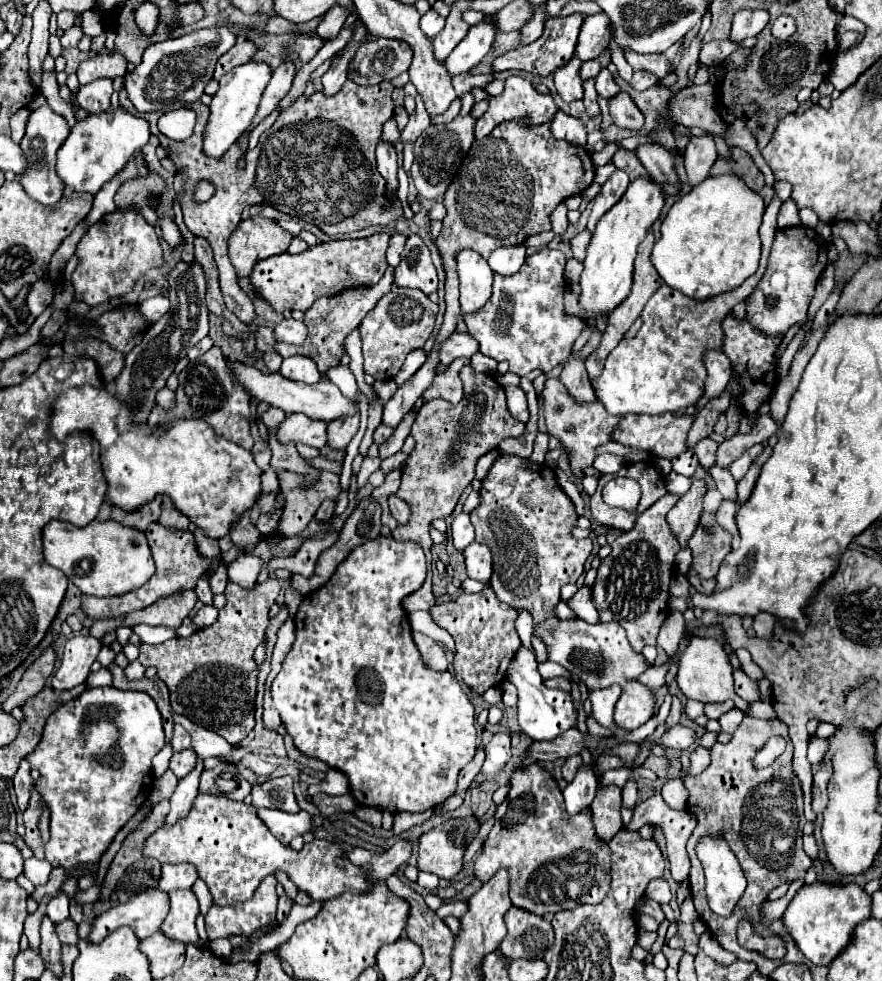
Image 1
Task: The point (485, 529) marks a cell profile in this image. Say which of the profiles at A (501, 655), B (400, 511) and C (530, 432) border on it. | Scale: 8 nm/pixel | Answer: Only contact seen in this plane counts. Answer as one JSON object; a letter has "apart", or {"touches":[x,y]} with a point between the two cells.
{"A":{"touches":[501,600]},"B":"apart","C":{"touches":[514,455]}}

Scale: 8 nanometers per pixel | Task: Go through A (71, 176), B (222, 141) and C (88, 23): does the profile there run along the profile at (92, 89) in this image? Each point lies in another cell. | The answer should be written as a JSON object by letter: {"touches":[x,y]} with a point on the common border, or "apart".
{"A":{"touches":[99,113]},"B":"apart","C":"apart"}

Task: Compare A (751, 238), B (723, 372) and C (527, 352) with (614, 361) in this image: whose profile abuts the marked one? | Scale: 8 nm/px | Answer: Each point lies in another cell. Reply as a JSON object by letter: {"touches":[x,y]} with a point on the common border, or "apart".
{"A":{"touches":[734,288]},"B":{"touches":[705,372]},"C":"apart"}

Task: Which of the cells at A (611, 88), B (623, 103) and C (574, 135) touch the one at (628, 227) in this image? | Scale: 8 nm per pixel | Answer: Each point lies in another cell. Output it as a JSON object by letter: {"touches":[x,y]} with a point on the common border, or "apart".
{"A":"apart","B":"apart","C":"apart"}

